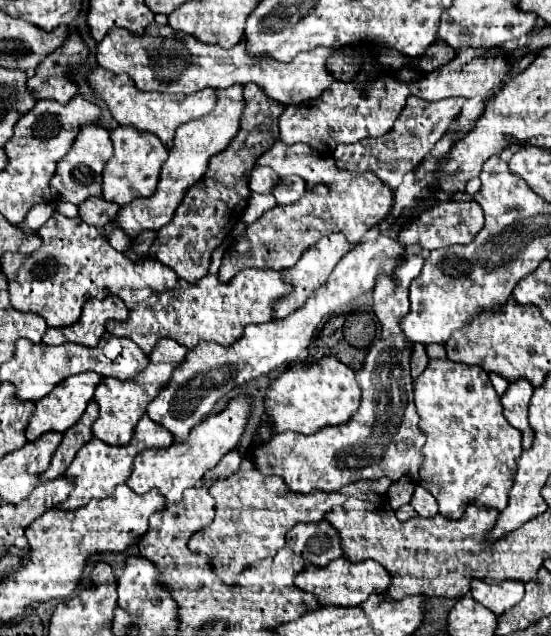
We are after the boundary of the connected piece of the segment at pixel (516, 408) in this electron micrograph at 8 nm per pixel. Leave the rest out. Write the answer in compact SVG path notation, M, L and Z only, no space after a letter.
M519 380L519 384L509 384L507 392L501 398L503 404L503 416L511 426L515 426L523 434L523 450L531 448L531 426L527 420L527 404L531 400L533 388L527 384L527 380Z

